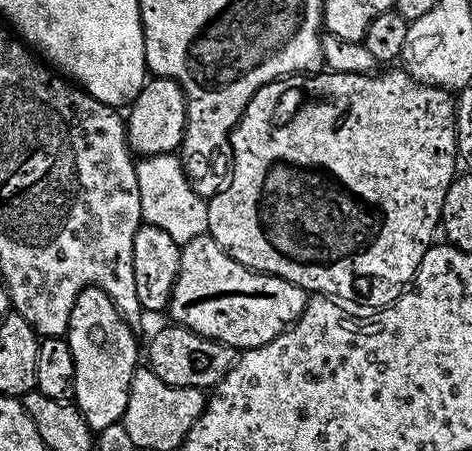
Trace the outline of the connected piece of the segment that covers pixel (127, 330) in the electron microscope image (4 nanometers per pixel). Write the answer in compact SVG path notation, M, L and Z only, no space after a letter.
M86 287L76 297L64 336L72 349L72 361L76 361L72 399L95 433L108 430L113 423L121 424L124 409L128 409L130 382L140 365L140 343L138 347L134 331L104 289Z

